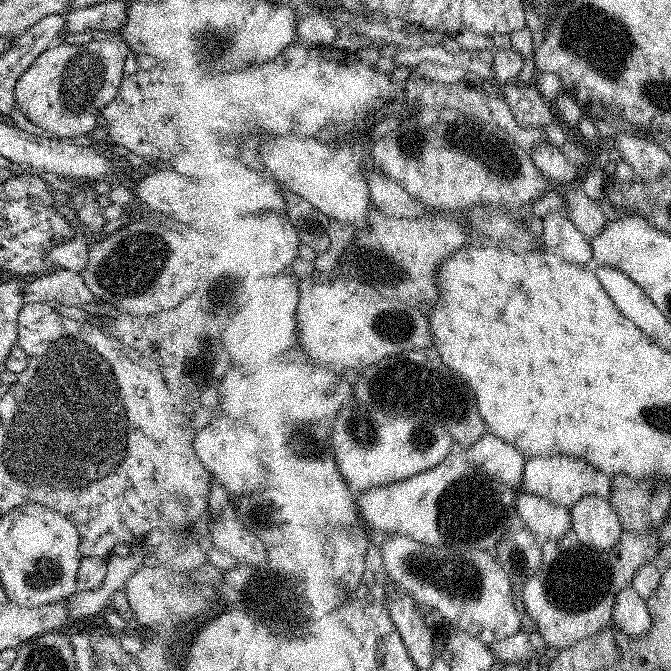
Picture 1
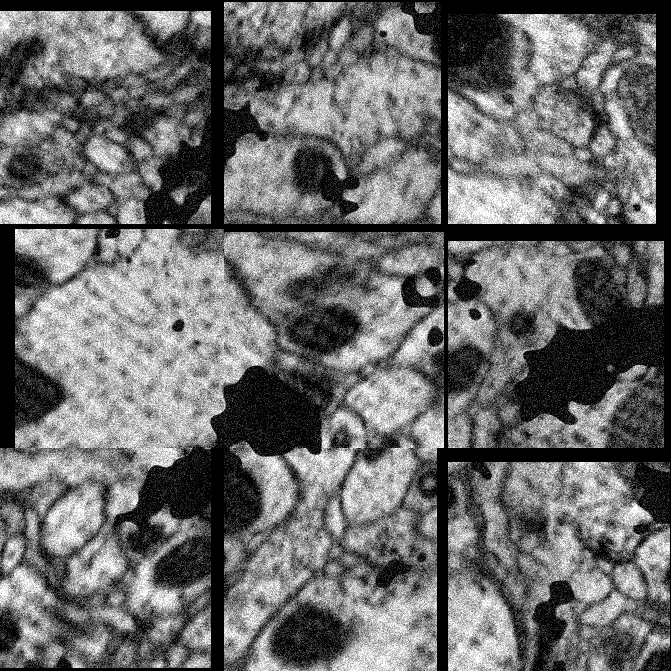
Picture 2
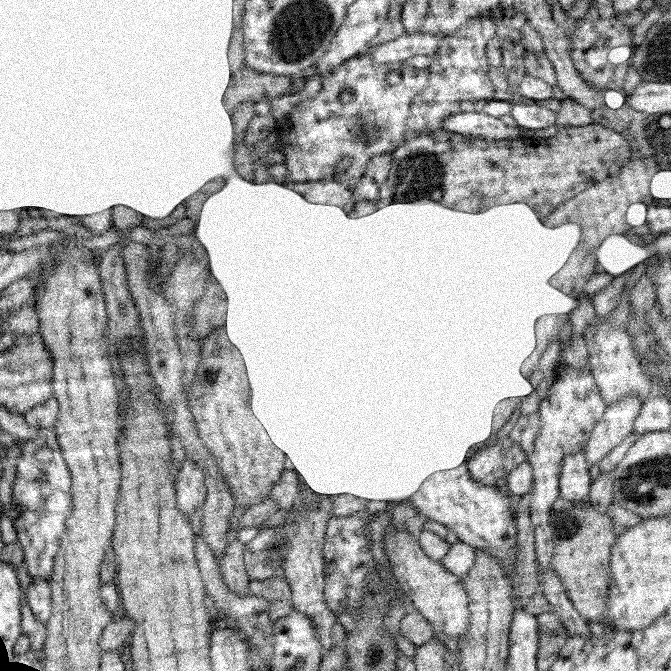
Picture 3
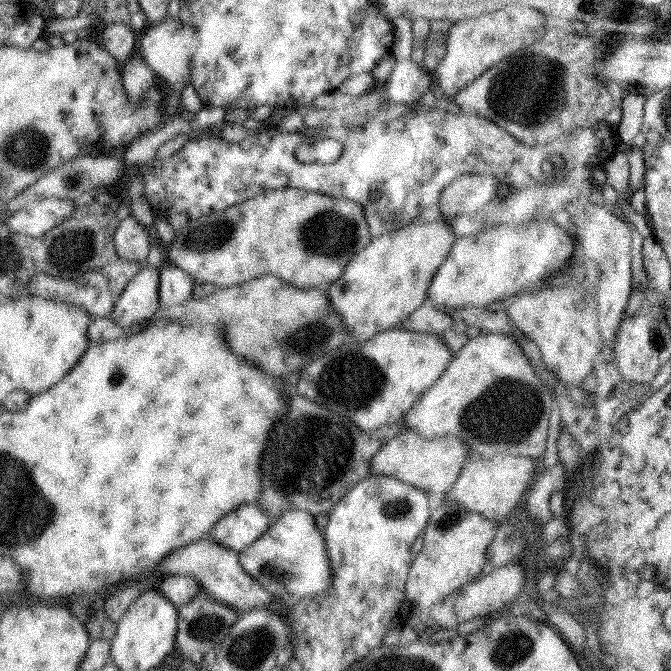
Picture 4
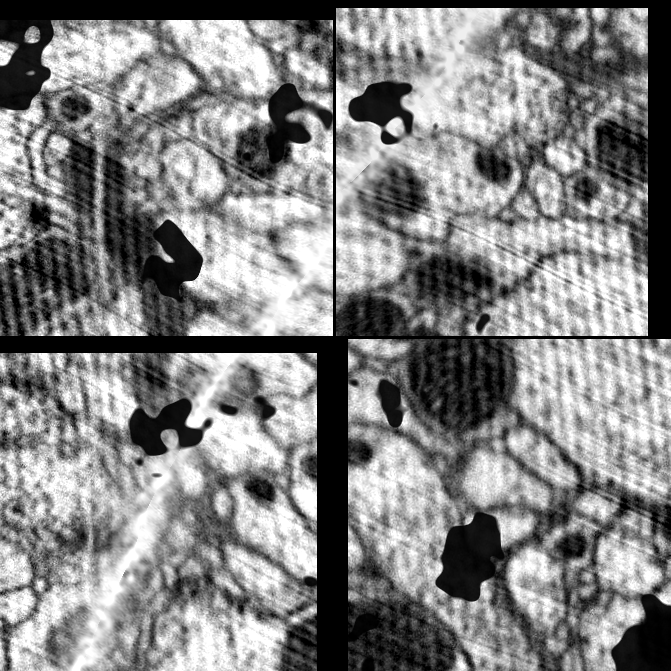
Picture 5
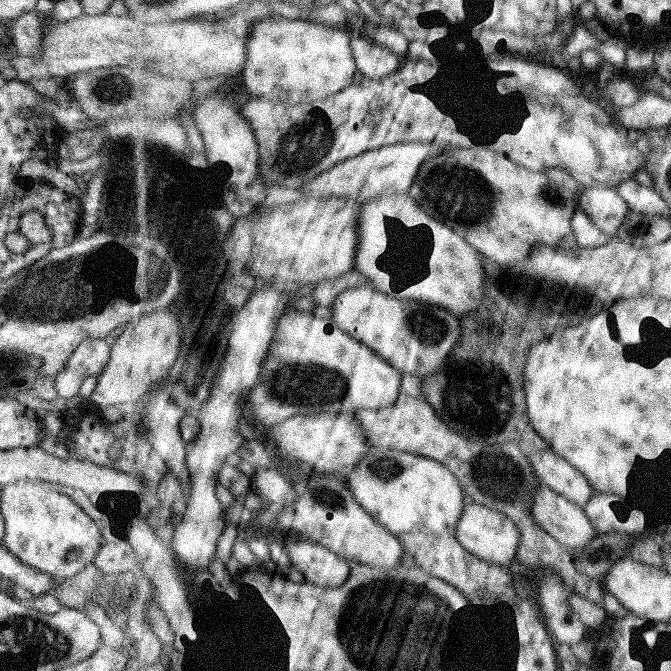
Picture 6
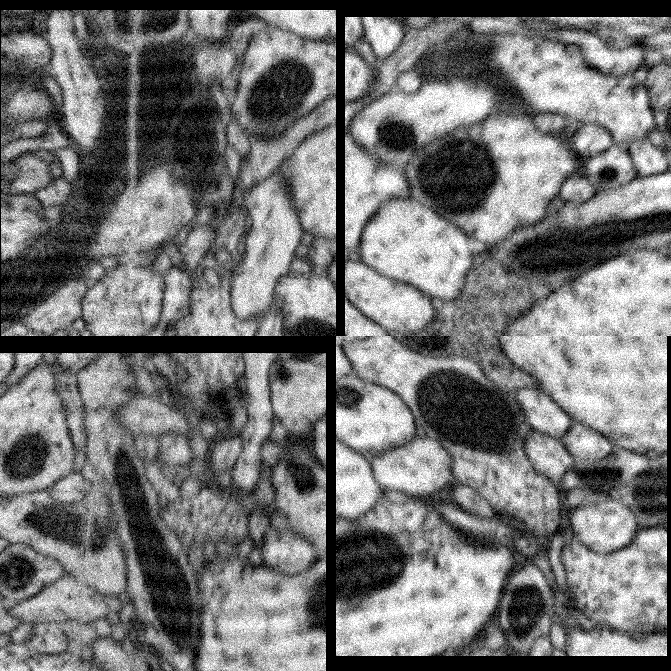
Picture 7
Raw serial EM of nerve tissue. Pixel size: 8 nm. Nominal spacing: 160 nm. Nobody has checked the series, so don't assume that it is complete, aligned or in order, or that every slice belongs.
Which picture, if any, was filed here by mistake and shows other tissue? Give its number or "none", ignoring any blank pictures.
3

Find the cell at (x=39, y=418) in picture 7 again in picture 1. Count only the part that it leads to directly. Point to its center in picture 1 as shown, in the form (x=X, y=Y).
(x=37, y=554)

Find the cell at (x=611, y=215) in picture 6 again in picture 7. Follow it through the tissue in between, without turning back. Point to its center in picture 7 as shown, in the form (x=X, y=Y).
(x=593, y=142)

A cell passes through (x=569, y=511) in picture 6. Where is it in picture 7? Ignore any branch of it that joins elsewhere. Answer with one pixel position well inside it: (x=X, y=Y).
(x=552, y=459)

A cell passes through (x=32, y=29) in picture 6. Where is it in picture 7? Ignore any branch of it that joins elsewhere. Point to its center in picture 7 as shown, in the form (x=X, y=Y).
(x=82, y=109)

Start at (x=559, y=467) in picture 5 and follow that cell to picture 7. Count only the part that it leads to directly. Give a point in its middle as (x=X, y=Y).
(x=552, y=420)

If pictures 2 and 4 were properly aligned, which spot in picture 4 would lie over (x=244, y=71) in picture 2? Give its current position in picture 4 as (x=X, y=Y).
(x=261, y=126)

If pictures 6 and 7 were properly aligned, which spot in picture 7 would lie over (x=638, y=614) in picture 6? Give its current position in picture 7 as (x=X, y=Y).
(x=577, y=532)

